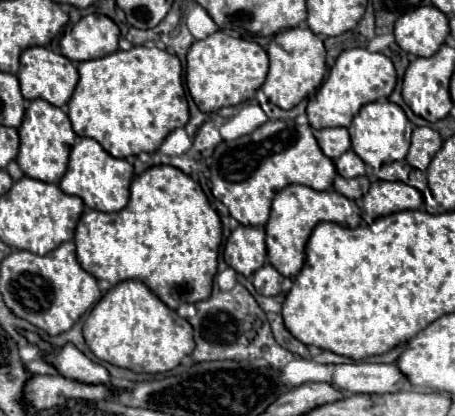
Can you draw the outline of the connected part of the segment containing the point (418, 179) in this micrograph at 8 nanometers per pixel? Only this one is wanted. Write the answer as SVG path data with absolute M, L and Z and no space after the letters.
M412 169L409 174L408 184L415 187L419 191L427 188L427 178L425 172L418 169Z

